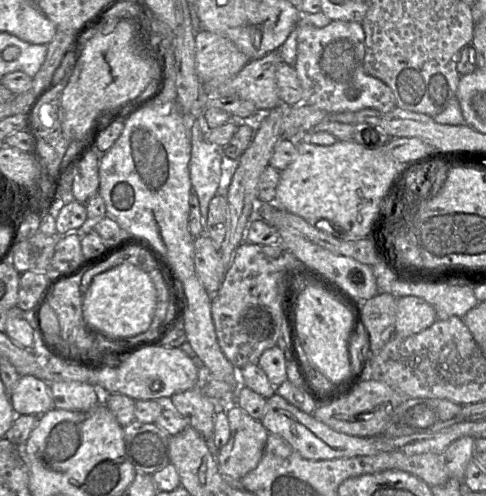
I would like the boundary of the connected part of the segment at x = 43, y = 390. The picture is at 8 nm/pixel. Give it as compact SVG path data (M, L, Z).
M21 376L9 395L15 415L41 416L54 407L49 383L35 376Z

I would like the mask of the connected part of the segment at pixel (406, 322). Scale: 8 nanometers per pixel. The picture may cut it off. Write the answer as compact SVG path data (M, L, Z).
M397 298L394 337L408 337L430 327L437 321L434 308L422 298Z

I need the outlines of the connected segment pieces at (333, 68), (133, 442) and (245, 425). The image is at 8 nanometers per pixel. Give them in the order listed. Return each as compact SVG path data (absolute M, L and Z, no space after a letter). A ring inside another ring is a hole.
M331 20L327 26L317 28L298 22L297 30L294 68L303 89L302 103L332 113L366 108L389 112L397 107L390 87L364 70L365 33L361 23Z
M134 420L123 427L123 436L128 459L136 473L152 475L170 464L171 436L155 423Z
M237 404L227 408L230 425L228 442L218 451L222 474L241 480L260 462L269 432L261 421L252 418Z

